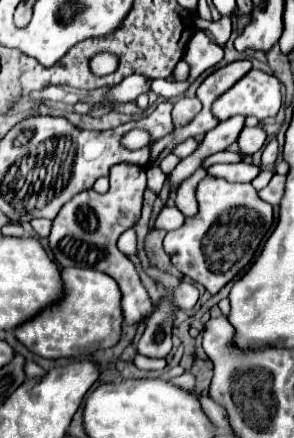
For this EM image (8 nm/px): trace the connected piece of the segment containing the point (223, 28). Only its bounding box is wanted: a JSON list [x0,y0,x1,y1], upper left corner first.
[195,16,231,48]

